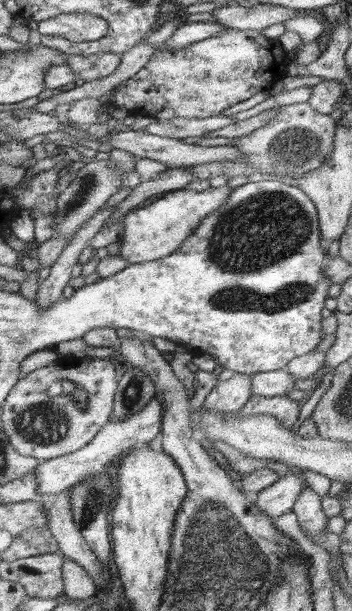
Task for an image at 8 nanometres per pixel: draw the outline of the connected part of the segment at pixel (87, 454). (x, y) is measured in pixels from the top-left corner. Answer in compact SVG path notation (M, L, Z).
M155 395L142 412L130 415L127 419L119 419L119 421L114 421L111 418L109 423L84 448L38 464L35 467L35 479L37 479L35 482L38 495L62 493L64 490L75 486L78 482L83 482L86 478L104 471L105 464L112 461L114 457L122 455L122 453L127 454L139 445L154 441L154 438L161 430L162 413L164 413L164 406L160 404L157 395Z

